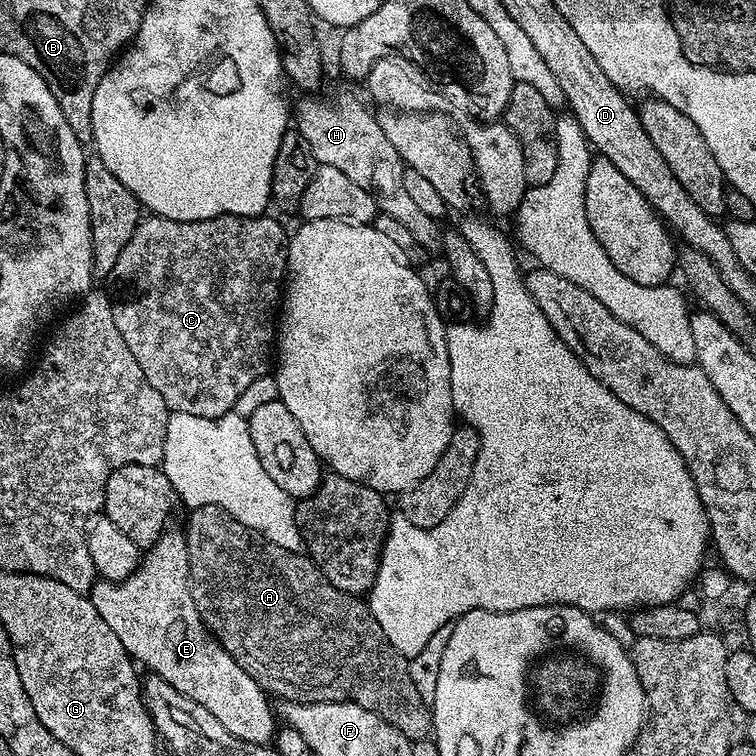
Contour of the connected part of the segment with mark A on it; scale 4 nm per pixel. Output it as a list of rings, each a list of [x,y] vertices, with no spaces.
[[[198,506],[191,509],[187,514],[189,516],[186,539],[188,557],[190,558],[190,578],[192,579],[194,602],[198,606],[200,617],[203,618],[204,624],[213,637],[219,640],[220,645],[232,655],[234,662],[238,662],[238,666],[242,666],[242,670],[246,674],[250,674],[250,678],[254,678],[254,682],[258,682],[258,686],[264,689],[269,697],[280,696],[281,701],[293,700],[299,704],[346,702],[348,700],[352,704],[376,712],[383,720],[390,722],[390,726],[402,730],[402,734],[406,734],[408,740],[422,740],[432,732],[432,709],[422,698],[422,694],[418,694],[414,682],[410,682],[409,657],[402,655],[398,650],[394,650],[394,646],[388,641],[386,634],[382,634],[382,626],[378,626],[374,614],[366,607],[365,601],[359,595],[338,590],[321,574],[316,563],[309,560],[307,555],[282,550],[282,546],[278,546],[267,540],[262,534],[250,530],[245,524],[238,522],[238,518],[226,514],[226,510],[222,510],[222,506]]]

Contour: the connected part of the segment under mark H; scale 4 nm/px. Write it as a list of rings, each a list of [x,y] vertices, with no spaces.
[[[304,94],[294,104],[294,128],[306,138],[310,150],[314,150],[317,165],[334,166],[334,170],[342,170],[353,182],[358,182],[362,190],[366,190],[376,200],[376,207],[381,213],[396,221],[402,222],[406,230],[410,230],[414,242],[424,248],[436,250],[440,248],[442,228],[439,228],[437,217],[426,214],[410,198],[406,185],[402,183],[404,159],[394,150],[390,138],[382,134],[382,126],[375,115],[371,116],[352,96],[340,96],[336,104],[327,104],[316,94]]]

